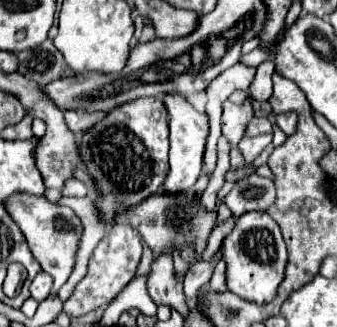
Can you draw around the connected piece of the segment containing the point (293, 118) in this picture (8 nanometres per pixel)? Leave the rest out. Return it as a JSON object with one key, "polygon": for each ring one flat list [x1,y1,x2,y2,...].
{"polygon":[[293,111,291,113,281,113,281,115,277,115,277,125,283,129,283,133,293,135,295,127,297,127,297,115]]}

